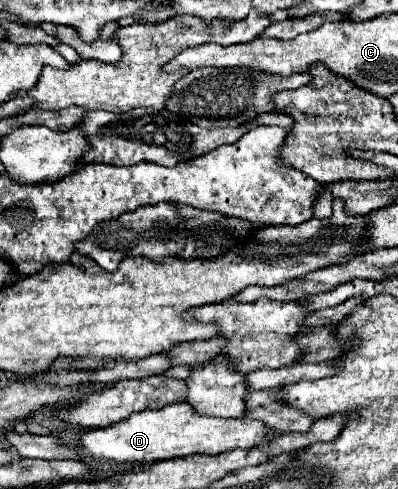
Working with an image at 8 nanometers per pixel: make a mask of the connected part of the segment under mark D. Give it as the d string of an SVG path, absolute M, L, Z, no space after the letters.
M169 404L159 410L143 410L131 414L127 420L105 428L89 430L81 436L87 454L97 460L111 462L157 462L167 458L181 458L189 454L221 454L233 448L253 448L271 440L271 432L259 420L247 418L215 418L203 416L191 404Z

